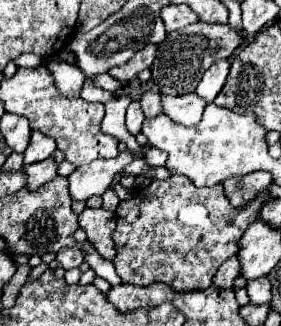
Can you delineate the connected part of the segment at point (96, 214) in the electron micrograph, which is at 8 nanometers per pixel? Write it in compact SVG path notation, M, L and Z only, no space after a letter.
M85 208L79 214L79 228L87 234L87 240L95 246L95 250L107 258L113 260L115 250L113 250L113 230L117 226L117 216L115 212L103 210L103 208Z

